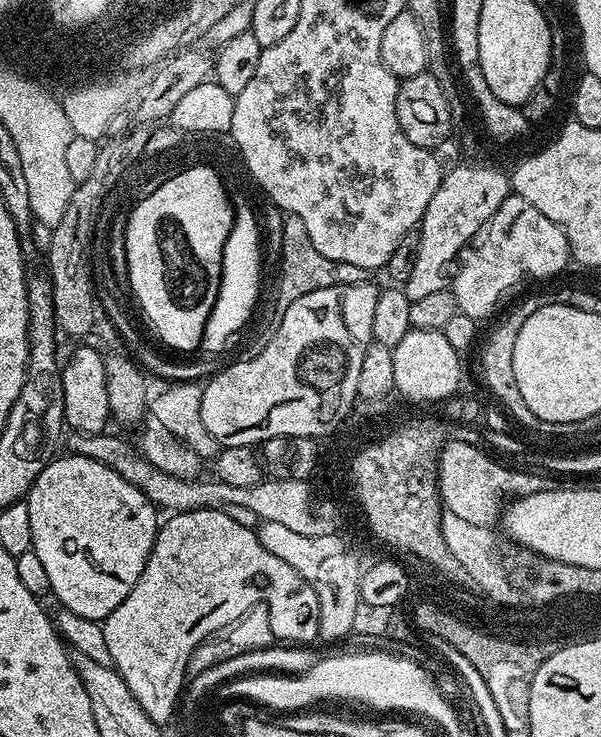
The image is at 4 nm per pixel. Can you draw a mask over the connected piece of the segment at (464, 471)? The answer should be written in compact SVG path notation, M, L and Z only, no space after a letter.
M449 439L440 452L437 464L437 481L440 483L440 499L447 511L458 514L465 522L474 522L487 528L501 519L506 502L521 496L550 492L554 487L553 477L520 466L507 468L492 456L483 452L483 447L467 445L466 442Z

